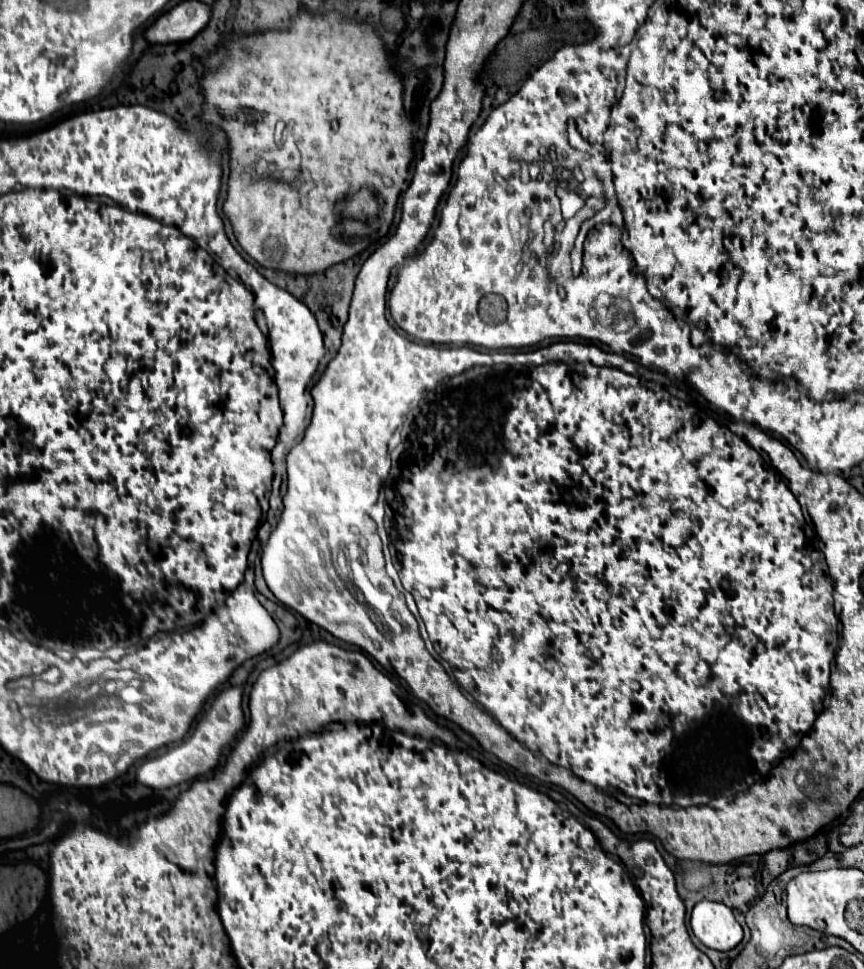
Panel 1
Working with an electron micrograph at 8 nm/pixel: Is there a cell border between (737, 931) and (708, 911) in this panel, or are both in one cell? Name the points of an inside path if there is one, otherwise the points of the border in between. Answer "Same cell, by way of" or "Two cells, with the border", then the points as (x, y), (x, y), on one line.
Same cell, by way of (728, 931)

